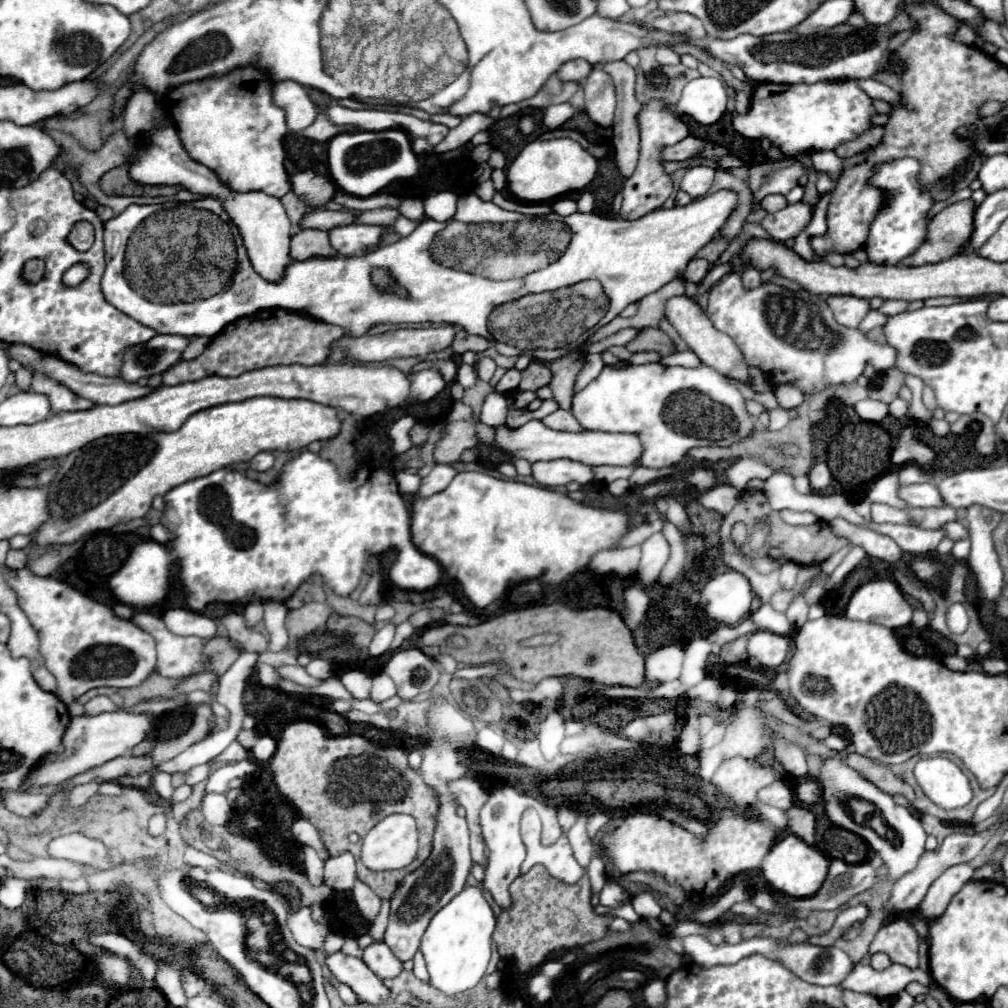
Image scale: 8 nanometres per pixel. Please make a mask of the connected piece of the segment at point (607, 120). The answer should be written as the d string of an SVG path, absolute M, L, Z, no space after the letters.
M593 68L589 78L583 84L585 88L585 110L587 116L603 126L611 128L613 126L613 112L615 112L615 88L613 80L607 72L601 68Z

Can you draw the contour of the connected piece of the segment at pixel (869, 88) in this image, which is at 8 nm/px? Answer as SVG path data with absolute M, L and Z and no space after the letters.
M861 80L859 84L861 84L861 88L863 88L871 98L875 98L875 100L887 100L889 104L895 104L895 106L903 106L903 108L905 108L903 96L901 96L899 92L895 92L893 88L885 86L885 84L877 82L877 80Z

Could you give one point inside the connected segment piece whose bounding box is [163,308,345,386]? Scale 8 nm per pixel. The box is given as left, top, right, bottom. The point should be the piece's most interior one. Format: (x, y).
(279, 336)

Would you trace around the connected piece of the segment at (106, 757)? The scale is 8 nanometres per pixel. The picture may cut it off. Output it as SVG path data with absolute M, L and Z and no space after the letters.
M117 710L117 712L97 714L97 716L71 718L69 728L65 732L65 752L61 752L57 756L47 756L29 774L29 780L25 780L25 788L21 788L21 790L29 790L33 786L41 788L41 786L59 784L59 782L69 780L69 778L85 772L85 770L101 766L113 758L125 756L125 752L129 752L131 748L135 748L139 742L143 742L147 738L151 728L153 728L153 716L145 714L145 712L137 714L137 712Z

